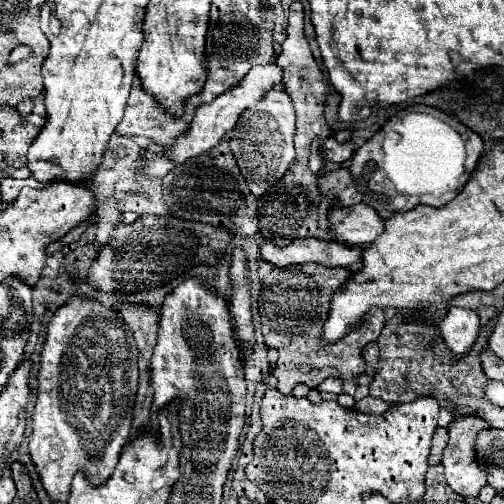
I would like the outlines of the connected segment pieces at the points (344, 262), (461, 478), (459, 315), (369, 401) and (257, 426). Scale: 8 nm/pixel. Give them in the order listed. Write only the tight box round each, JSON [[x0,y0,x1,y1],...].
[[260,239,362,267],[442,417,488,497],[438,307,480,353],[356,397,394,413],[248,395,264,441]]

